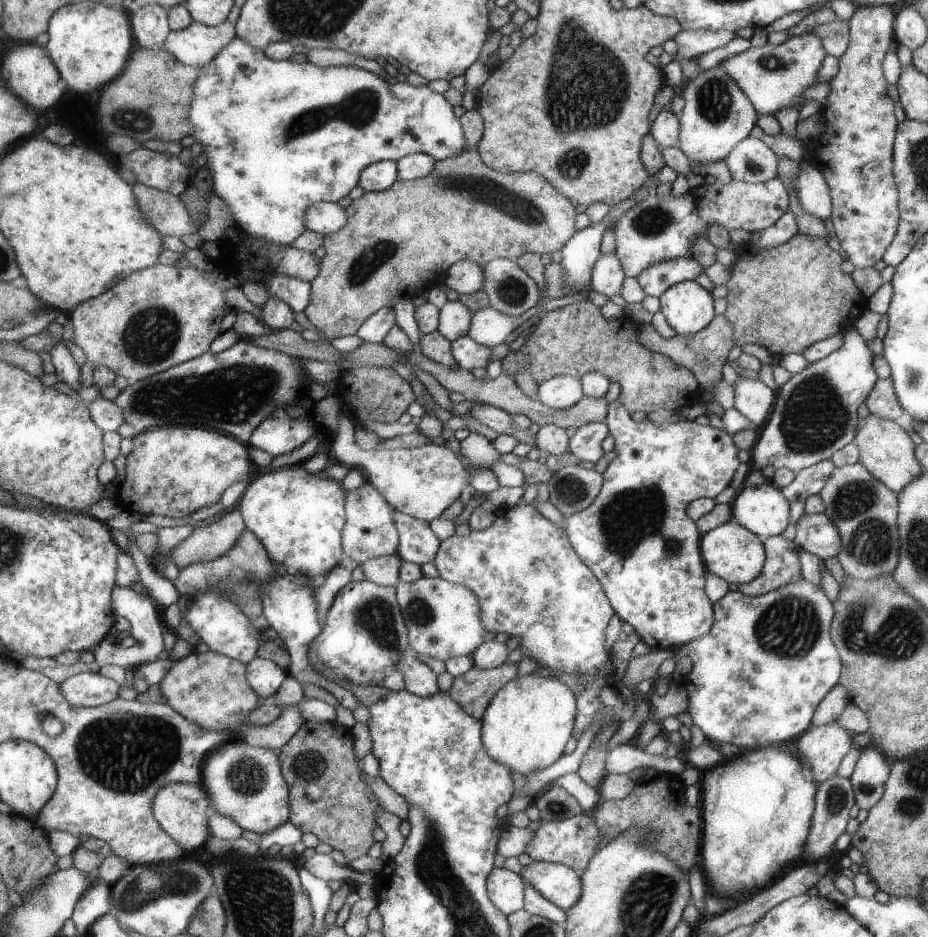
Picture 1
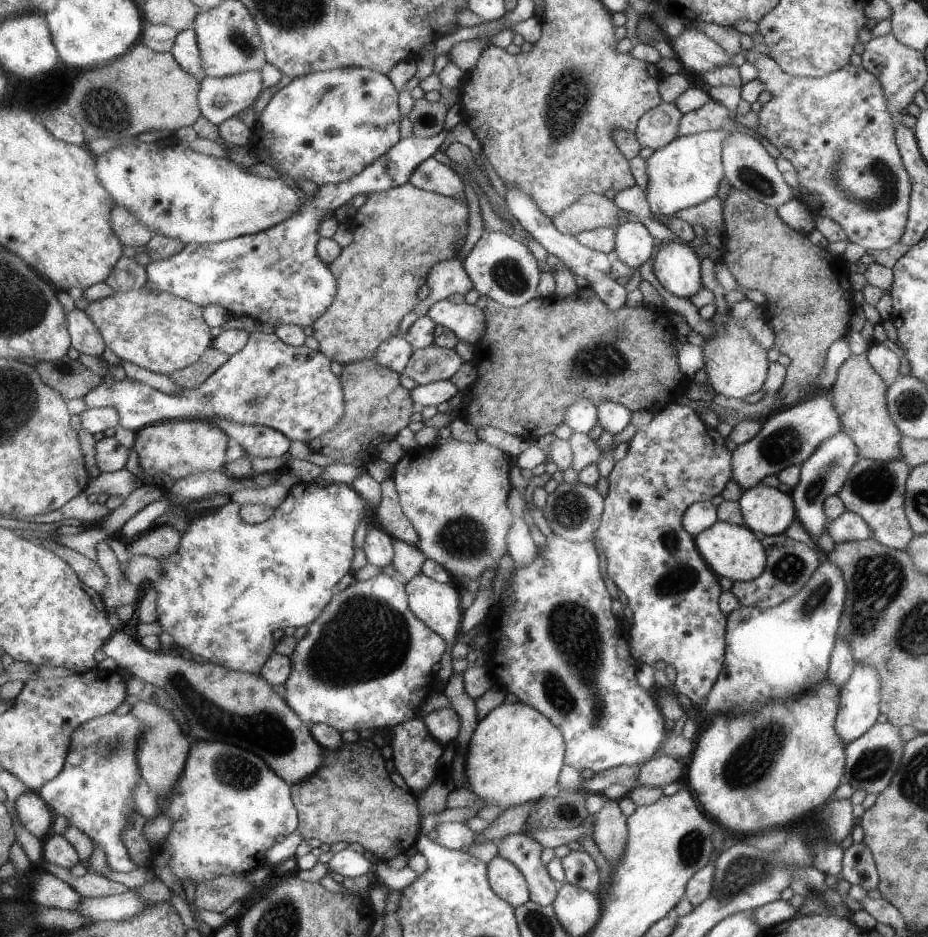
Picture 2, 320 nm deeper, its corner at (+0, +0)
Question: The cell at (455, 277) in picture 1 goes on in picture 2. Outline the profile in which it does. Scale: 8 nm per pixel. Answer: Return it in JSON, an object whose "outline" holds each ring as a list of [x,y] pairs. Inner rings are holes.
{"outline":[[[457,258],[442,261],[436,266],[433,266],[429,278],[427,278],[426,286],[430,290],[430,293],[411,310],[411,314],[417,312],[417,308],[419,308],[419,312],[421,312],[421,306],[427,308],[429,304],[433,306],[436,302],[449,298],[451,294],[465,296],[469,290],[475,289],[475,284],[471,276],[464,268],[464,262],[457,260]]]}

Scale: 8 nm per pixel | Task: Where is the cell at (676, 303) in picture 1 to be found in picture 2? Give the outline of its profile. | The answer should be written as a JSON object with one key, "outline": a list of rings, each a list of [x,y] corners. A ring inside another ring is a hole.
{"outline":[[[667,242],[652,253],[653,273],[663,290],[673,294],[675,298],[689,300],[699,288],[703,288],[700,280],[700,261],[685,243]]]}

